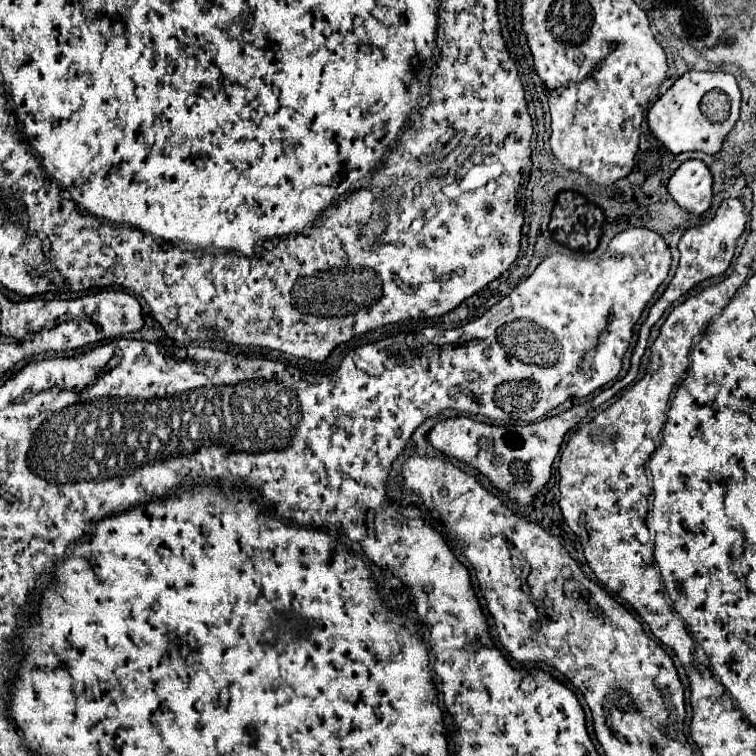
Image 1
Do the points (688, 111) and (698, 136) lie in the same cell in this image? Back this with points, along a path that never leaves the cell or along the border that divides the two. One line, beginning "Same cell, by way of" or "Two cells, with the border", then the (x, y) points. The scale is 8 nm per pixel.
Same cell, by way of (690, 124)

